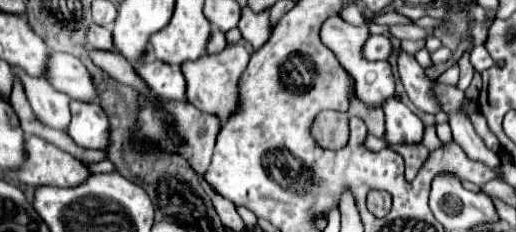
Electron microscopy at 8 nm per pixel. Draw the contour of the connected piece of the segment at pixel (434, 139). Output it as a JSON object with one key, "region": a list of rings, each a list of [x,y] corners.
{"region":[[[427,127],[427,135],[423,137],[423,145],[425,145],[429,151],[437,151],[439,147],[443,147],[443,143],[439,141],[439,137],[435,135],[435,127]]]}

